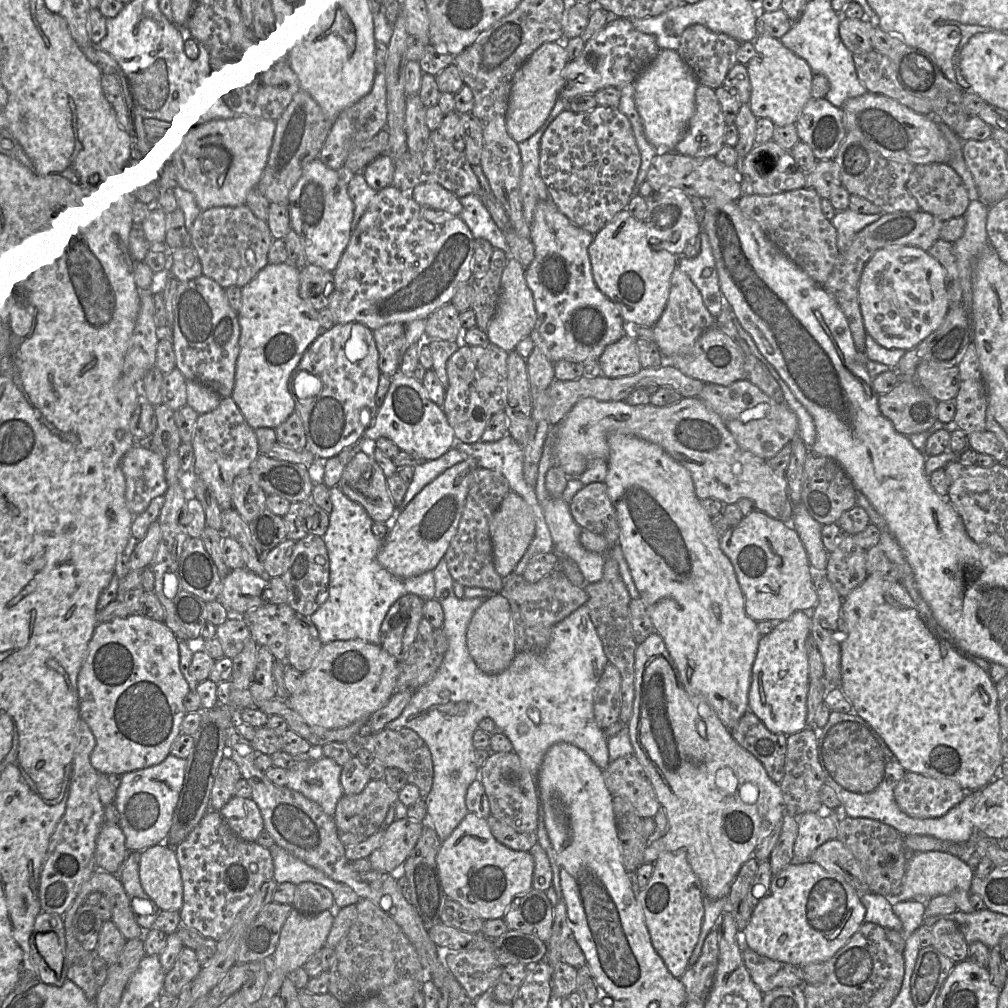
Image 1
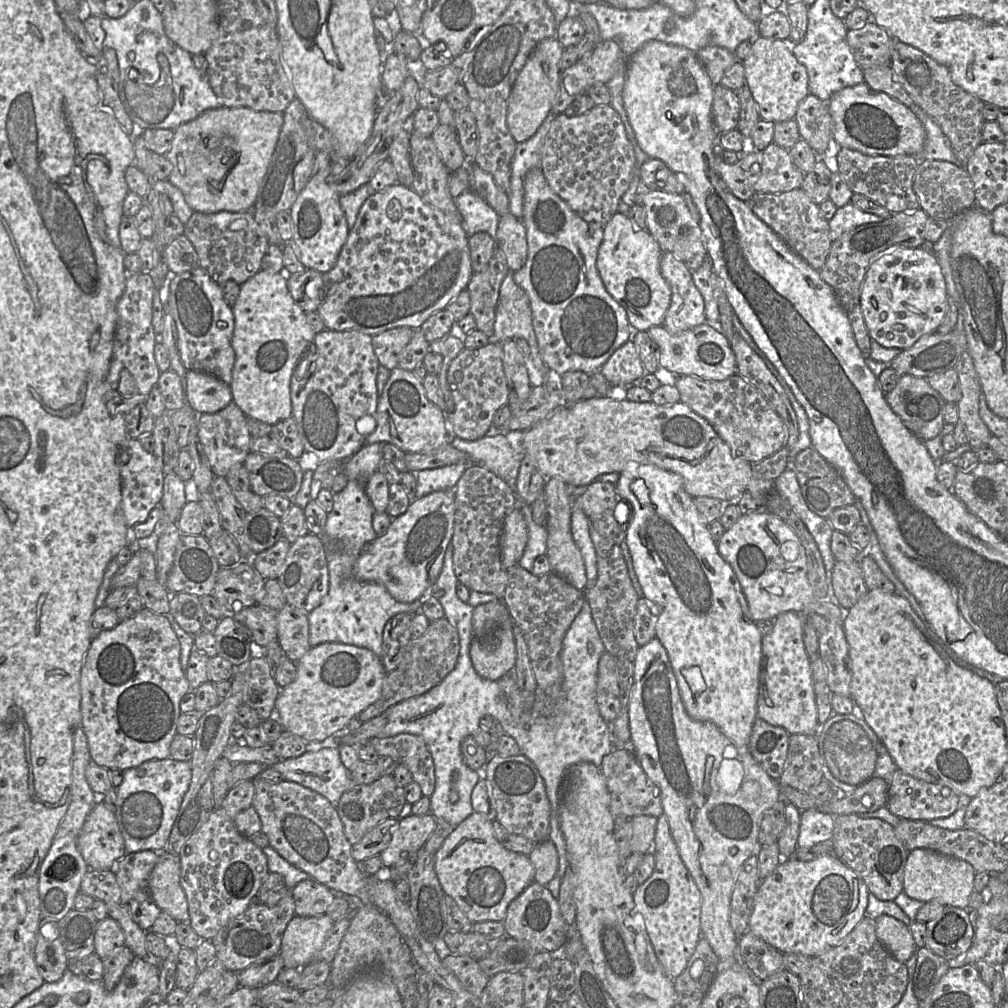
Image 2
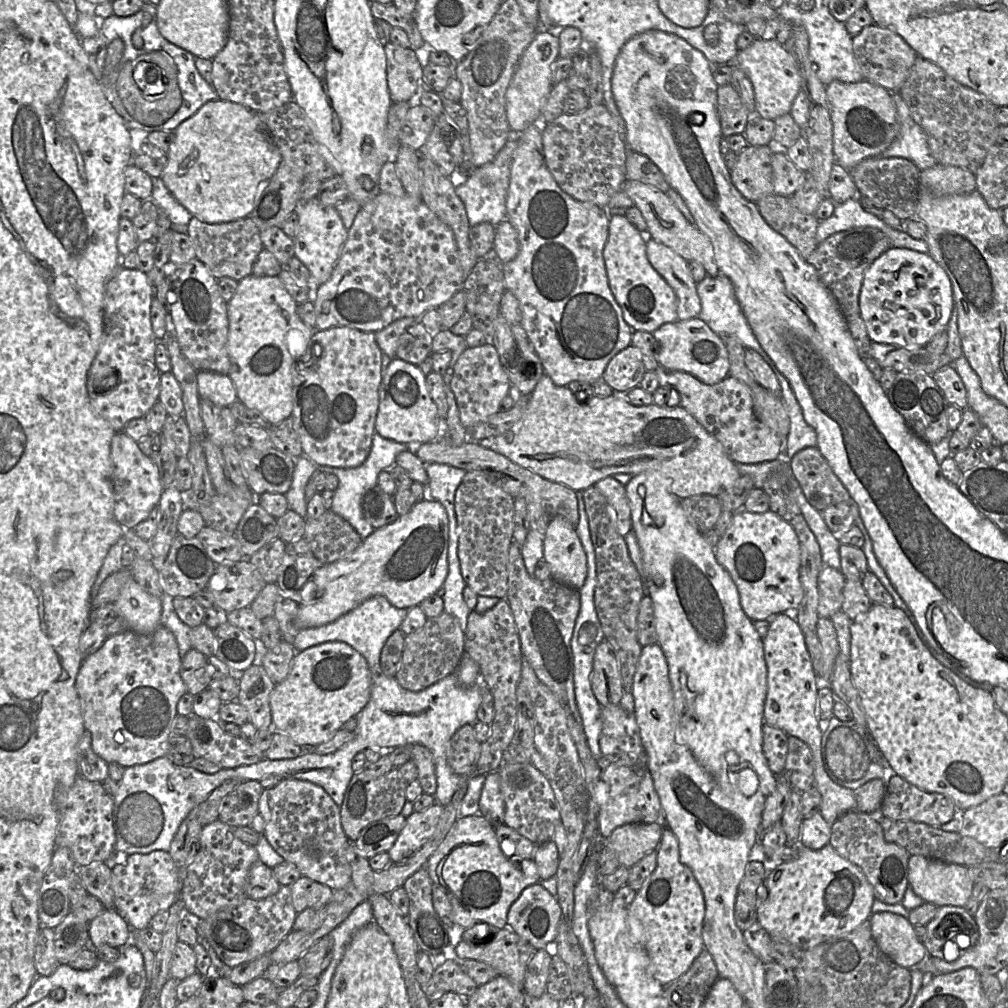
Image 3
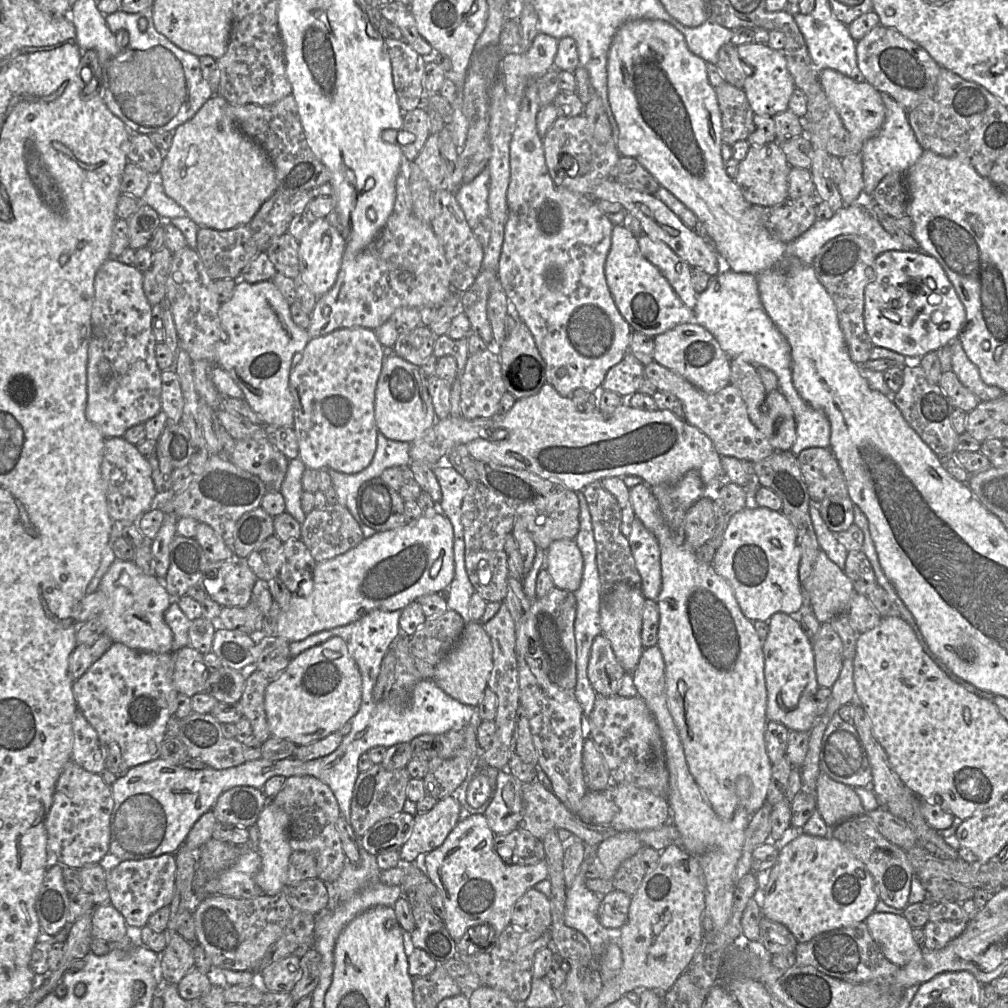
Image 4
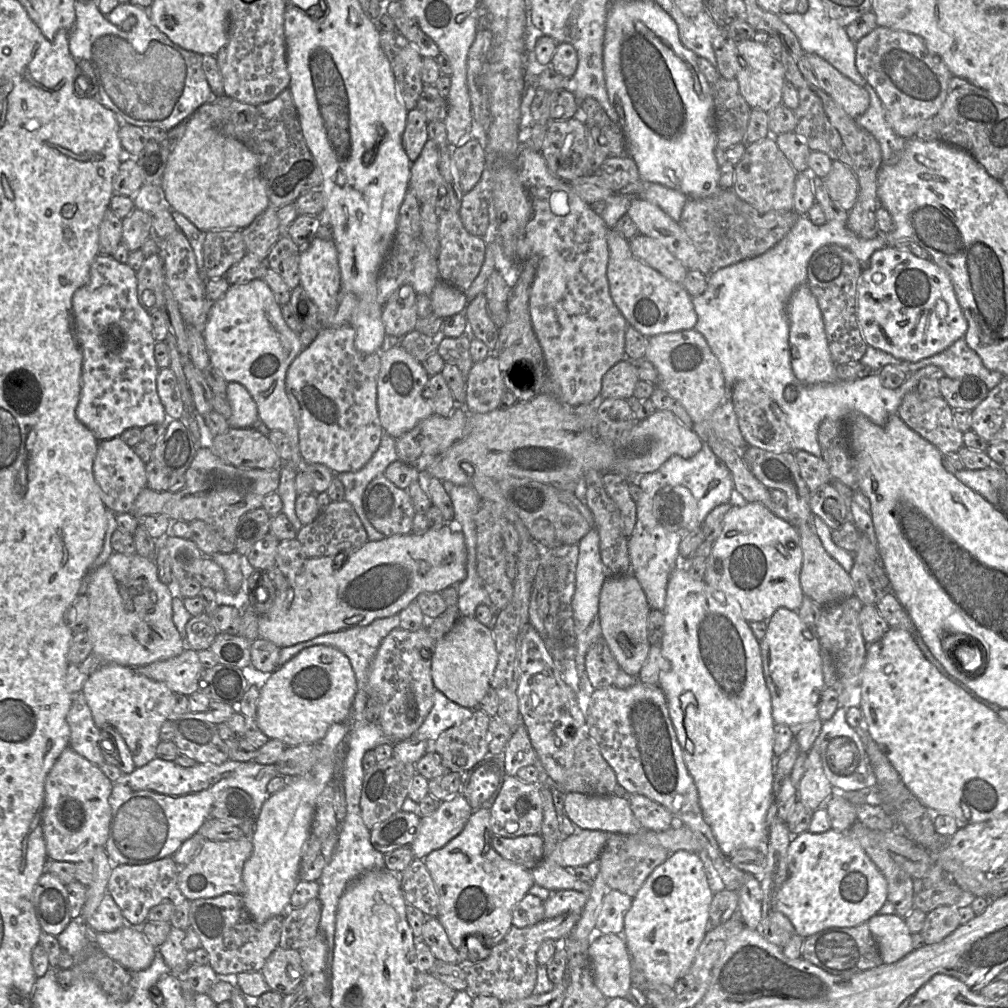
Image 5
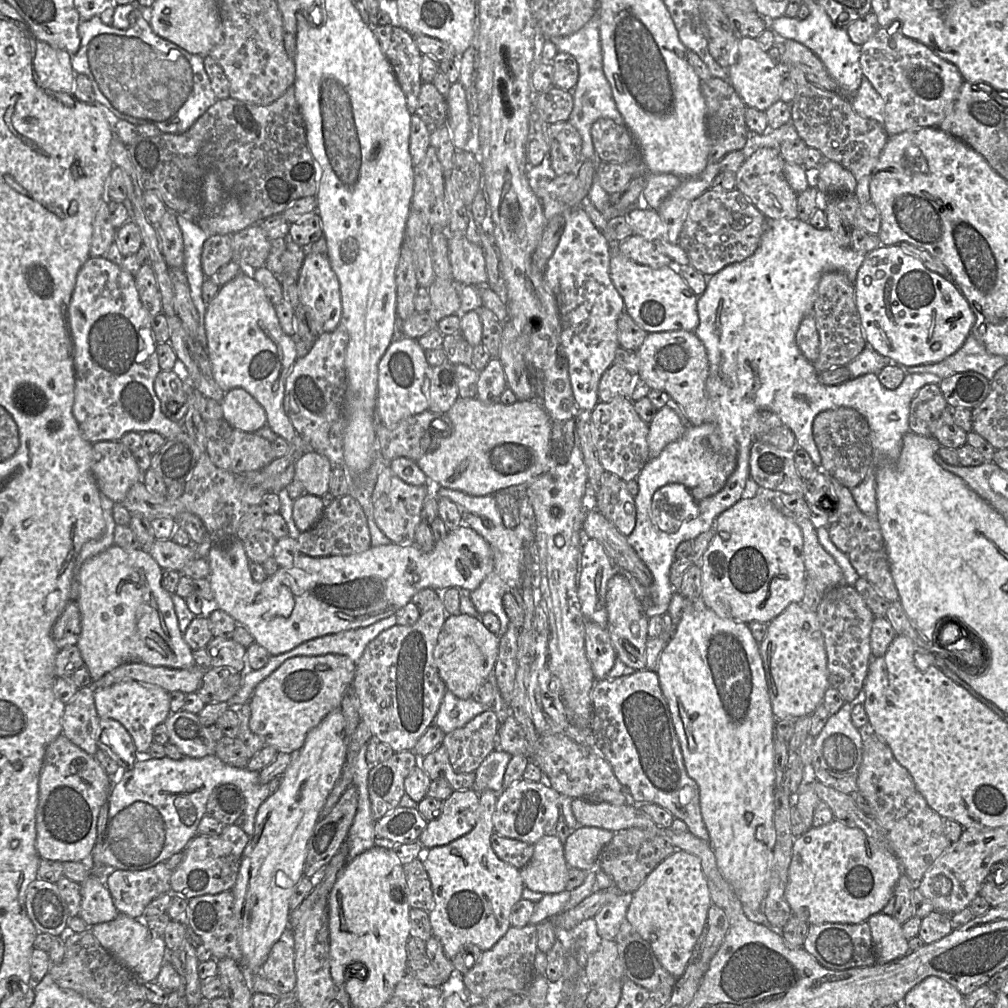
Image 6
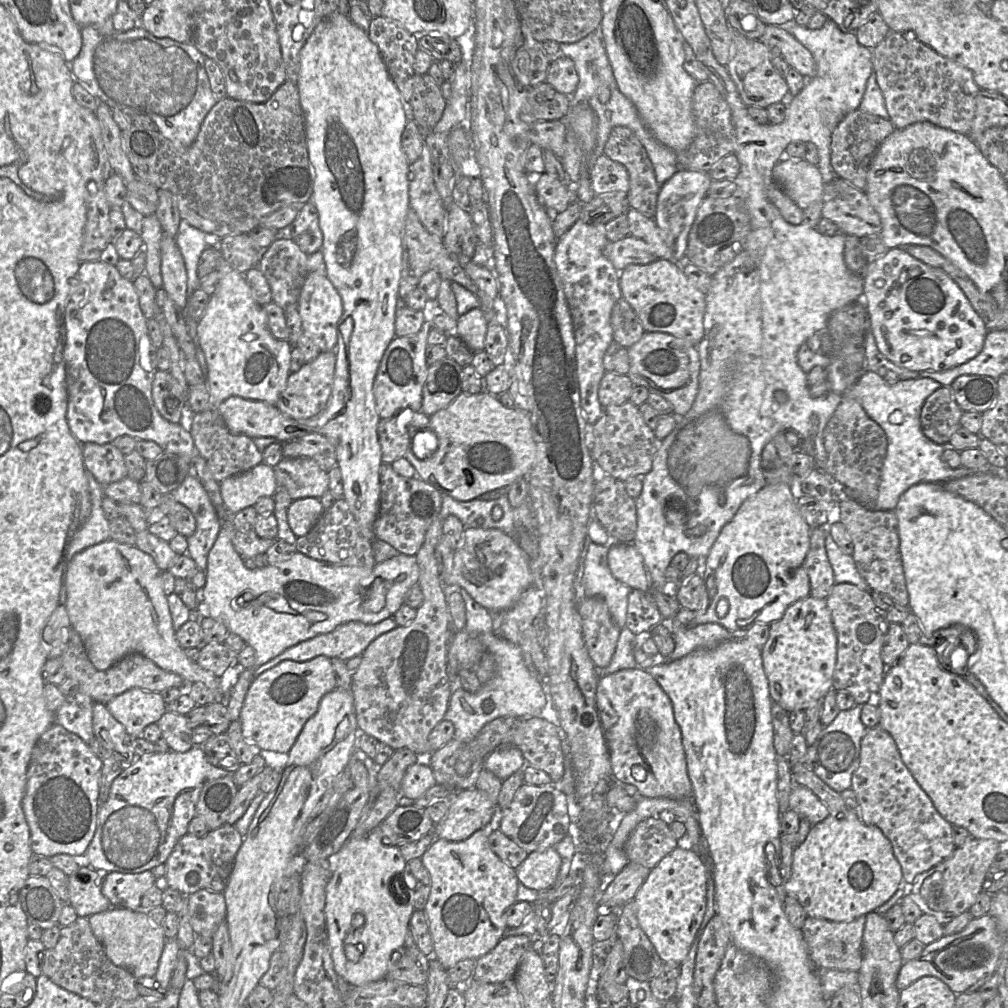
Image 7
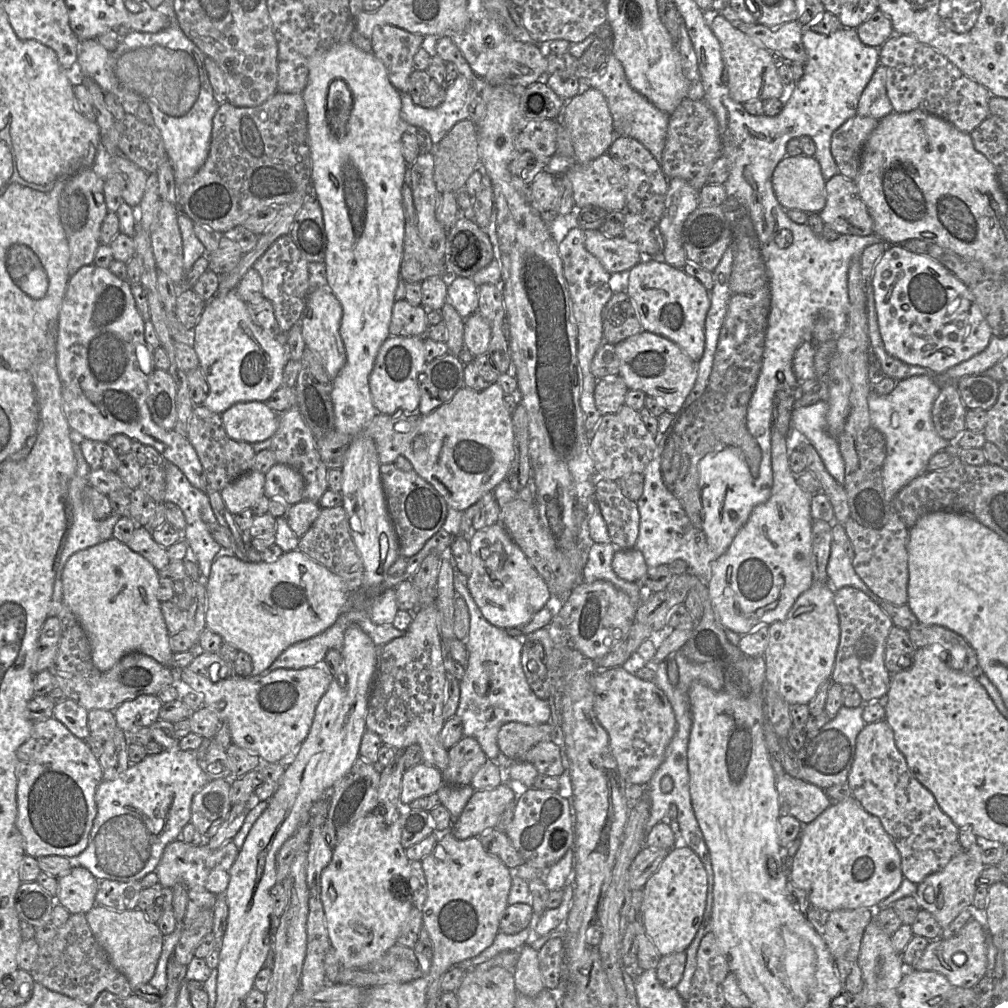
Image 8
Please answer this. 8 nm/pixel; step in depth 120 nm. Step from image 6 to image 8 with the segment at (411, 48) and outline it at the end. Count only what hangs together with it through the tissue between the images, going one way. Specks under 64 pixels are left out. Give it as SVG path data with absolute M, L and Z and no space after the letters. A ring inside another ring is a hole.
M390 24L377 25L373 30L372 52L384 64L390 83L400 93L408 93L413 58L423 40L420 34Z

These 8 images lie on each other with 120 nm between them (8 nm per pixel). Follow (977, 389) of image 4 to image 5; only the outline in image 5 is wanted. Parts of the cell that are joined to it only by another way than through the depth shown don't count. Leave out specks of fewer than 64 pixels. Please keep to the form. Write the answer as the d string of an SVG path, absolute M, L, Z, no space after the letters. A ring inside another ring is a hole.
M964 338L958 339L938 354L905 364L905 371L912 373L929 365L941 368L945 376L950 378L976 376L986 384L989 390L993 389L1004 376L997 371L987 369L979 355L967 345Z

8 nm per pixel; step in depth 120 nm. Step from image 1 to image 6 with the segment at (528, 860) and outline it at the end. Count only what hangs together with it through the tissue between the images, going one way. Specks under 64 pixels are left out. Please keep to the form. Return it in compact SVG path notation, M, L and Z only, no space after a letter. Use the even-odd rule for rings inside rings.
M485 790L479 795L479 815L474 828L447 845L428 849L421 857L434 897L434 908L429 913L432 933L451 960L465 945L475 945L482 952L492 948L510 928L511 910L522 899L524 888L520 869L502 861L491 847L492 817L499 793Z

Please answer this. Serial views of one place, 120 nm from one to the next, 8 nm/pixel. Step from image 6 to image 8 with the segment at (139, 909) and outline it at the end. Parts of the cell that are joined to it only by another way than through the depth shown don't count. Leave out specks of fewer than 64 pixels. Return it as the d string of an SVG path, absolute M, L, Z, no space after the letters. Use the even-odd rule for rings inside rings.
M101 880L95 895L95 902L97 905L114 911L134 910L137 908L142 889L140 881Z

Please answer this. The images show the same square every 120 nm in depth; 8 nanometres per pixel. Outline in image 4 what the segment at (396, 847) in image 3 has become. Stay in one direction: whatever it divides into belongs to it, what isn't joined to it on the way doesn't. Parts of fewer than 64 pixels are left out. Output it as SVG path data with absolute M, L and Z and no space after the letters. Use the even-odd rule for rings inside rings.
M455 795L438 800L426 813L416 814L412 834L399 850L401 862L412 863L419 854L441 846L462 816L462 806Z

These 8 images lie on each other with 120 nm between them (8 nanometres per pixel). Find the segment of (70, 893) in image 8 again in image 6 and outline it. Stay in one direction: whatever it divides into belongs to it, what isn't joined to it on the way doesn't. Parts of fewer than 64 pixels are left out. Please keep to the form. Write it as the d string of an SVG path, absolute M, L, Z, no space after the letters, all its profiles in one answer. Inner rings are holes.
M90 874L80 885L82 900L79 916L88 926L112 921L119 915L112 896L101 879Z

